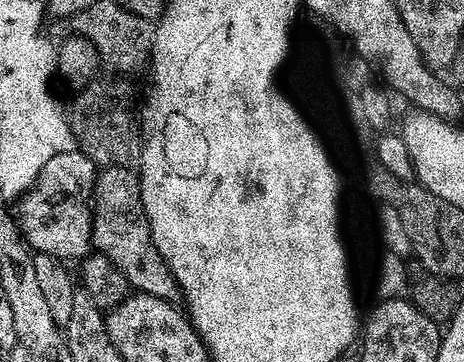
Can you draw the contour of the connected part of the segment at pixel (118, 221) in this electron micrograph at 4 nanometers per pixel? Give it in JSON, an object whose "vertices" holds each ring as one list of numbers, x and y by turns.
{"vertices":[[107,166,97,173,93,192,100,192,102,204,100,224,92,225,92,244,95,251,104,254,139,293,177,303,178,299,174,294,182,294,182,291,153,242,148,218,140,202,139,177,129,167]]}

